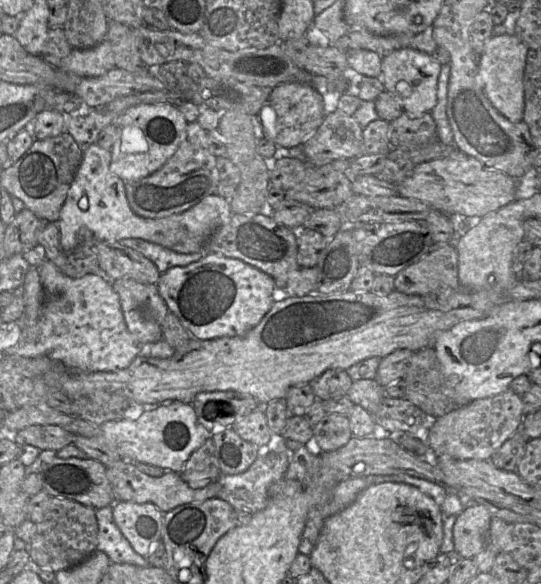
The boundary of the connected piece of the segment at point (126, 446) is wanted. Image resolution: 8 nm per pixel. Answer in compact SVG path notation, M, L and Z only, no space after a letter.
M181 401L174 402L172 405L159 406L157 409L144 411L137 419L120 418L103 423L100 426L101 436L107 445L115 450L121 460L133 463L145 463L156 467L161 467L165 472L175 472L181 474L184 464L205 440L210 437L209 432L199 422L192 404Z

